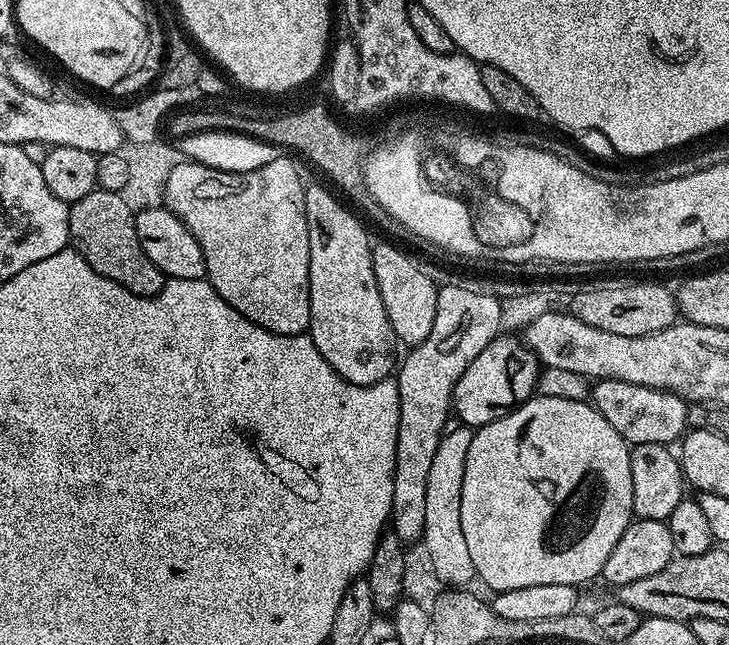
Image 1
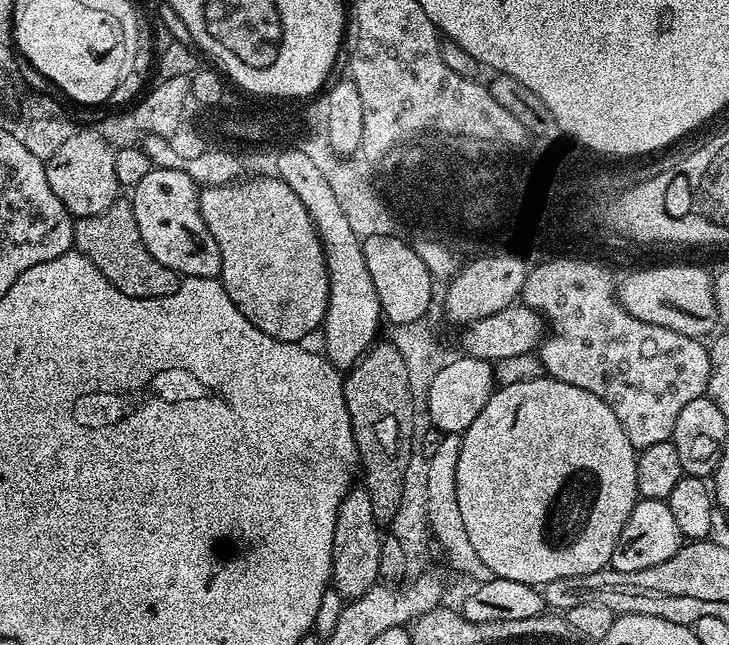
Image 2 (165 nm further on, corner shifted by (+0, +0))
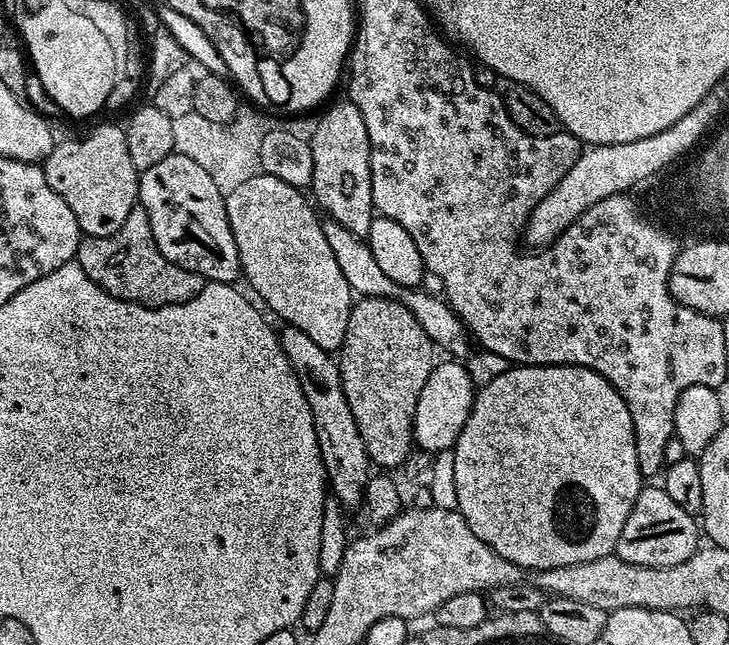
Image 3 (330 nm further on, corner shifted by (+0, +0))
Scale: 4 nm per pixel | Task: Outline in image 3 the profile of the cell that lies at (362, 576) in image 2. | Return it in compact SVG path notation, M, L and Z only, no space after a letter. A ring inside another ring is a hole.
M284 324L278 335L314 418L314 434L318 434L318 450L322 454L327 487L342 509L359 509L364 502L364 484L370 475L370 461L364 449L362 434L358 434L358 422L354 422L350 402L346 402L346 390L342 390L340 365L333 353L318 346L318 342L313 342L294 326Z

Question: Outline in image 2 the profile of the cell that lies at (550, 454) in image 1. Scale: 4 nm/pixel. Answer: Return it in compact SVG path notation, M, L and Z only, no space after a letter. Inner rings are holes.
M547 375L540 376L534 382L514 382L514 386L497 387L486 406L482 406L482 414L478 414L478 418L474 418L474 422L470 422L470 426L460 436L458 507L462 513L462 522L466 525L466 534L470 537L470 546L474 546L474 554L482 558L482 562L491 570L493 576L537 586L554 582L554 578L594 574L594 570L609 567L614 546L618 546L618 538L622 534L622 526L626 526L626 518L630 518L630 510L634 510L638 499L637 455L638 449L632 445L630 438L626 438L626 430L622 430L622 422L618 422L614 410L610 410L610 406L606 406L602 398L594 398L590 390L582 390L570 382L558 382Z

